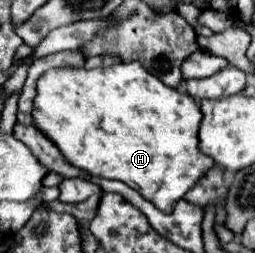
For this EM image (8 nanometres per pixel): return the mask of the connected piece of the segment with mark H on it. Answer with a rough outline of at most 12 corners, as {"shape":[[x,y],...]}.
{"shape":[[139,61],[53,67],[31,115],[163,211],[213,165],[199,105]]}

